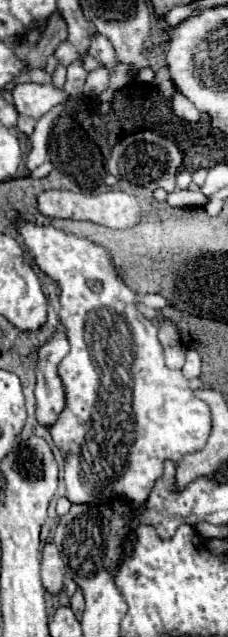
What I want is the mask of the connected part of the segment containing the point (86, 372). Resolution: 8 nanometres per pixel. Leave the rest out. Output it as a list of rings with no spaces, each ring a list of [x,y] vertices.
[[[20,220],[18,228],[20,228],[22,236],[24,236],[26,246],[30,248],[32,256],[36,258],[36,264],[40,266],[40,270],[46,272],[52,280],[56,280],[60,290],[62,290],[60,292],[60,304],[62,304],[60,322],[66,328],[66,336],[68,336],[68,342],[70,342],[70,352],[60,362],[58,376],[60,376],[60,380],[64,384],[66,406],[64,406],[64,412],[60,412],[60,416],[56,418],[56,424],[50,426],[50,434],[52,434],[54,444],[66,454],[64,482],[66,482],[66,490],[68,490],[68,500],[72,504],[108,504],[112,500],[120,500],[120,502],[126,502],[130,506],[132,514],[140,514],[142,506],[146,504],[146,500],[148,500],[148,496],[150,496],[150,492],[152,492],[152,488],[156,484],[156,480],[164,474],[164,462],[172,460],[174,464],[178,464],[188,452],[198,452],[200,448],[204,448],[204,444],[208,440],[208,432],[212,428],[210,408],[208,408],[208,404],[204,404],[200,398],[194,396],[192,388],[188,386],[188,380],[182,376],[180,370],[170,370],[164,364],[164,352],[162,352],[162,344],[158,340],[156,326],[136,310],[136,302],[134,302],[136,294],[118,278],[118,272],[114,270],[114,266],[110,262],[110,254],[106,252],[106,248],[102,248],[102,246],[98,246],[98,244],[86,240],[86,238],[78,238],[78,236],[66,234],[62,230],[56,230],[52,226],[38,226],[38,224]]]

